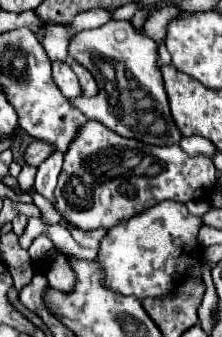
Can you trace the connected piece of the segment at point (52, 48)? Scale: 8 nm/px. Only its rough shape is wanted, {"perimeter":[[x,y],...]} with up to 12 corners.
{"perimeter":[[50,26],[40,42],[50,60],[66,60],[68,32]]}

